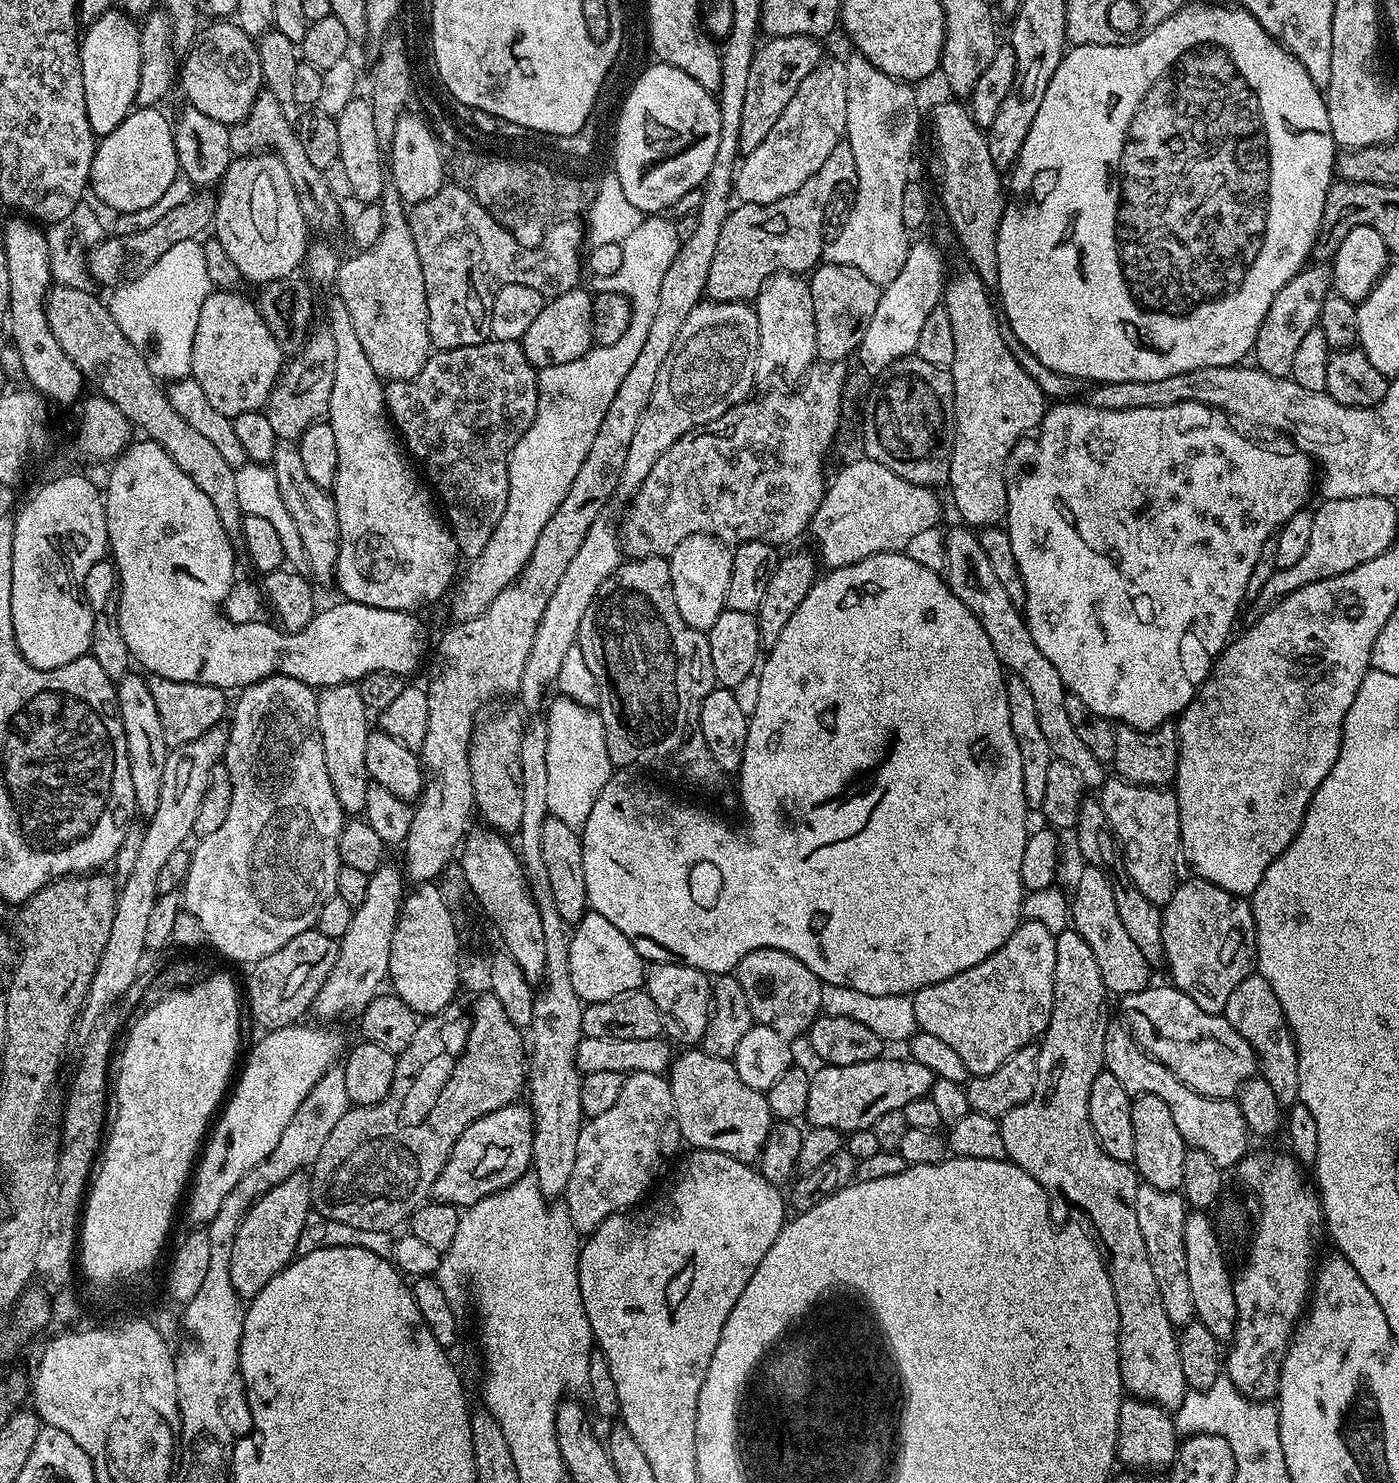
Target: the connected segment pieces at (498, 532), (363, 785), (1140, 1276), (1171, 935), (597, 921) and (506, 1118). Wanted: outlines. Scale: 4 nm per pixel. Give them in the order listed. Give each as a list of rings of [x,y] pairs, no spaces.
[[[652,214],[644,219],[638,230],[634,230],[622,244],[622,267],[616,273],[603,277],[603,291],[628,297],[632,313],[626,334],[622,334],[614,346],[594,346],[582,358],[574,358],[574,362],[539,369],[536,381],[540,393],[534,422],[530,430],[518,438],[508,459],[510,490],[506,510],[498,526],[494,526],[494,534],[490,534],[486,550],[482,550],[478,558],[467,561],[468,569],[462,572],[462,579],[455,585],[450,598],[450,616],[455,623],[478,618],[478,614],[482,614],[494,598],[506,590],[506,586],[513,584],[524,573],[546,522],[554,518],[554,510],[558,510],[562,498],[566,498],[582,461],[586,454],[590,454],[594,434],[598,434],[598,426],[602,426],[602,418],[606,418],[606,410],[614,394],[618,394],[622,378],[626,378],[630,366],[638,362],[638,354],[646,343],[654,314],[658,311],[662,278],[674,262],[674,254],[678,254],[680,249],[676,225],[666,217],[664,214]]]
[[[355,683],[321,688],[316,701],[318,730],[322,734],[322,754],[326,754],[326,774],[330,774],[330,786],[334,786],[334,794],[338,794],[338,802],[345,813],[363,813],[370,783],[366,770],[366,738],[370,731],[368,707],[362,702],[362,694]]]
[[[1085,962],[1080,968],[1080,996],[1057,995],[1056,1004],[1052,1007],[1048,1029],[1044,1031],[1040,1044],[1038,1086],[1034,1094],[1022,1106],[1014,1106],[1014,1110],[999,1117],[1002,1142],[1006,1145],[1007,1159],[1026,1170],[1030,1178],[1044,1187],[1049,1197],[1056,1199],[1057,1196],[1070,1211],[1077,1212],[1085,1220],[1083,1223],[1087,1231],[1102,1253],[1110,1282],[1114,1286],[1114,1298],[1118,1302],[1120,1373],[1125,1393],[1132,1398],[1151,1400],[1159,1408],[1175,1410],[1182,1406],[1182,1398],[1190,1389],[1186,1374],[1182,1374],[1182,1361],[1178,1359],[1178,1332],[1162,1306],[1158,1278],[1154,1278],[1150,1254],[1146,1254],[1146,1242],[1142,1242],[1142,1230],[1138,1230],[1138,1214],[1134,1214],[1131,1206],[1138,1187],[1136,1169],[1132,1164],[1123,1164],[1110,1158],[1110,1154],[1102,1150],[1088,1117],[1090,1086],[1094,1086],[1094,1078],[1098,1078],[1104,1068],[1104,1043],[1110,1023],[1108,1000],[1110,993],[1102,982],[1102,974],[1095,964]]]
[[[1199,878],[1181,879],[1168,904],[1162,908],[1163,963],[1168,964],[1171,983],[1182,994],[1194,998],[1198,1006],[1207,1012],[1223,1013],[1230,994],[1248,976],[1257,971],[1256,966],[1256,922],[1252,905],[1245,897],[1235,896],[1210,882]]]
[[[591,910],[585,912],[570,935],[570,982],[574,982],[574,990],[585,1005],[618,998],[627,992],[637,991],[645,983],[645,961],[634,950],[626,934],[622,934],[614,922],[606,922],[602,914]]]
[[[517,1102],[507,1104],[482,1118],[478,1118],[454,1142],[450,1154],[446,1158],[446,1166],[442,1166],[442,1174],[432,1187],[432,1196],[441,1204],[455,1204],[461,1210],[467,1210],[473,1204],[490,1194],[500,1192],[508,1188],[514,1182],[518,1182],[524,1176],[529,1175],[532,1167],[532,1143],[534,1142],[534,1117],[532,1109],[527,1103]]]

